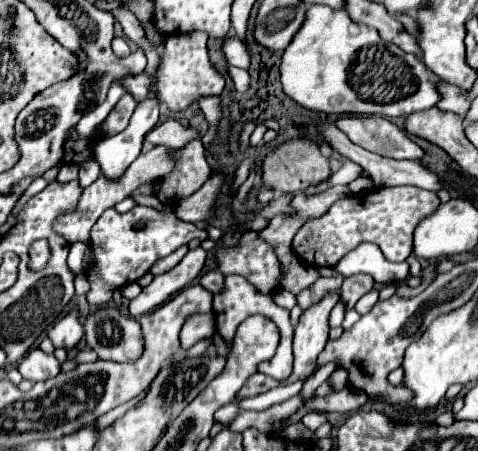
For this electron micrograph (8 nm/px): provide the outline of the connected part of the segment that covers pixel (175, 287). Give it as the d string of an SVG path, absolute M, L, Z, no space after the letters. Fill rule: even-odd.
M190 250L170 272L154 276L154 280L146 288L142 288L142 292L134 300L130 300L130 314L134 318L140 318L142 314L162 306L176 292L188 288L204 268L204 260L204 250Z

